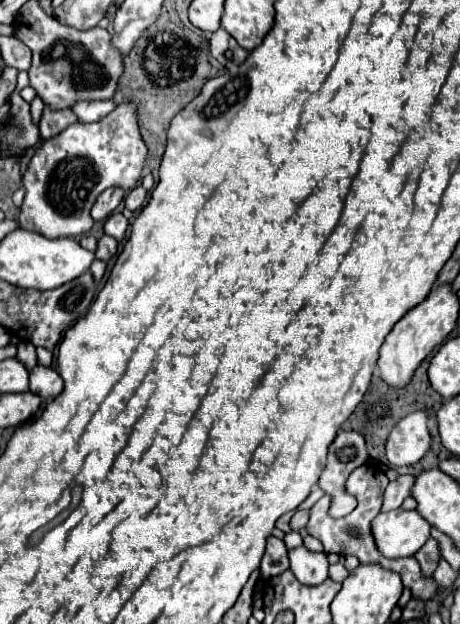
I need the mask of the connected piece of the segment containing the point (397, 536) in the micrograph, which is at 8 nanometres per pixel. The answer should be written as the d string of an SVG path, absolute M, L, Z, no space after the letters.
M398 507L396 511L388 511L388 513L378 513L376 519L372 521L372 535L376 539L376 545L380 547L380 551L388 557L412 557L430 537L430 525L418 515L418 511L406 511L402 507Z

